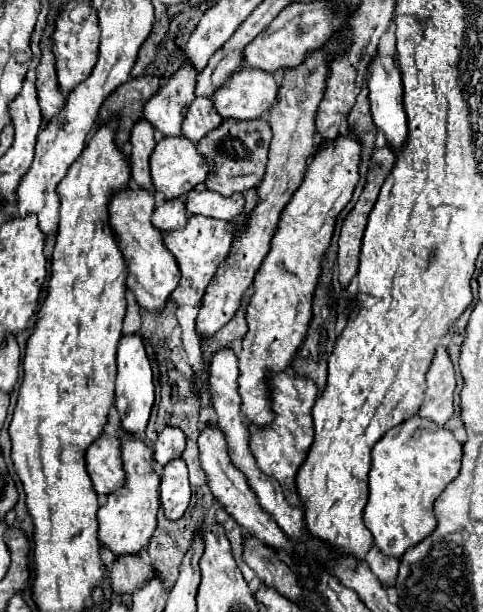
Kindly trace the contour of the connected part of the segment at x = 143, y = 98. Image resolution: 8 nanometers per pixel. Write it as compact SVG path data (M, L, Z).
M145 75L123 83L121 87L117 87L117 91L113 91L113 95L109 95L109 99L105 99L101 107L101 121L107 121L107 117L121 117L115 135L119 149L129 149L133 125L143 119L143 107L157 91L159 79L155 75Z

